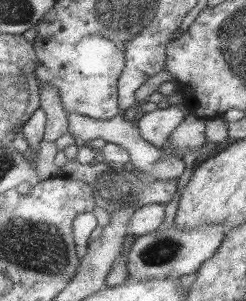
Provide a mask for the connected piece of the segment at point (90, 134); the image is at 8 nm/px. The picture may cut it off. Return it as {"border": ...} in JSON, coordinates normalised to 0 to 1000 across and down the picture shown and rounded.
{"border":[[[280,375],[285,445],[305,458],[313,485],[341,485],[350,478],[439,478],[459,475],[496,492],[508,492],[533,512],[533,545],[557,558],[557,571],[626,585],[634,595],[691,598],[724,591],[748,578],[756,545],[732,525],[707,525],[663,512],[663,502],[634,482],[610,478],[593,468],[569,429],[537,402],[512,402],[496,379],[467,385],[439,399],[390,399],[362,385],[333,385],[329,379]]]}

